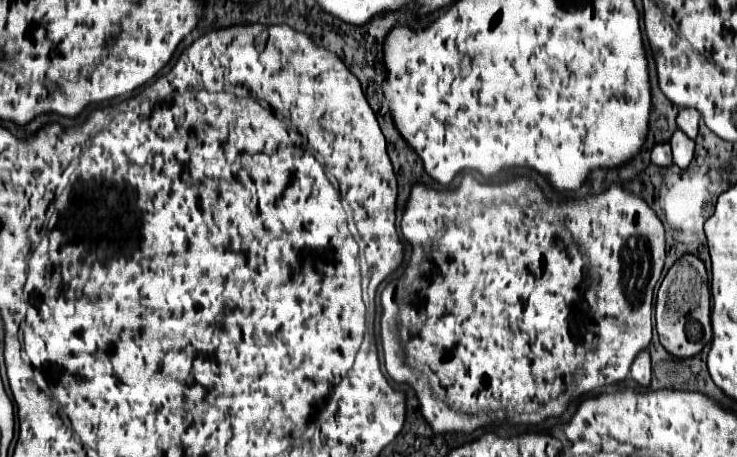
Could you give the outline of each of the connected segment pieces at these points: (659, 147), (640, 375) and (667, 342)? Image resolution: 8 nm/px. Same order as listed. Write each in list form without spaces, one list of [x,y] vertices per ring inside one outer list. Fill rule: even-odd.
[[[668,142],[656,144],[650,154],[652,154],[652,162],[658,164],[658,166],[668,166],[668,164],[672,164],[672,154],[670,154],[670,144],[668,144]]]
[[[644,350],[632,364],[632,372],[630,372],[632,380],[642,386],[642,388],[648,388],[650,386],[650,378],[652,378],[652,372],[650,372],[650,354],[648,350]]]
[[[684,254],[666,274],[656,294],[656,330],[660,344],[676,358],[696,356],[712,338],[710,290],[704,262],[694,254]]]

